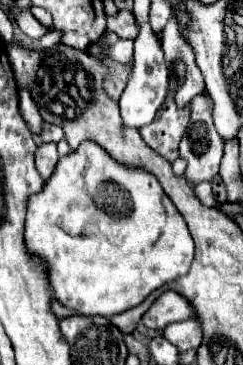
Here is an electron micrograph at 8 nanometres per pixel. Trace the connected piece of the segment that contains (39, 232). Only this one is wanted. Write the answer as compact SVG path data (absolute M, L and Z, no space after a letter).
M81 142L75 152L69 152L67 156L63 156L57 162L57 168L51 174L51 178L43 184L41 192L29 196L27 220L25 220L25 248L27 248L31 258L37 258L37 260L41 260L45 264L47 280L49 280L49 286L51 286L51 292L53 292L55 300L59 300L65 308L75 310L81 316L113 316L113 314L121 314L121 312L141 304L155 288L163 286L165 282L179 280L181 276L185 276L189 272L189 268L191 268L191 262L193 262L193 238L189 234L189 228L187 228L183 216L177 212L175 204L167 198L167 194L163 194L163 188L159 186L159 182L155 182L153 174L147 174L145 170L131 170L131 168L119 166L95 142Z

